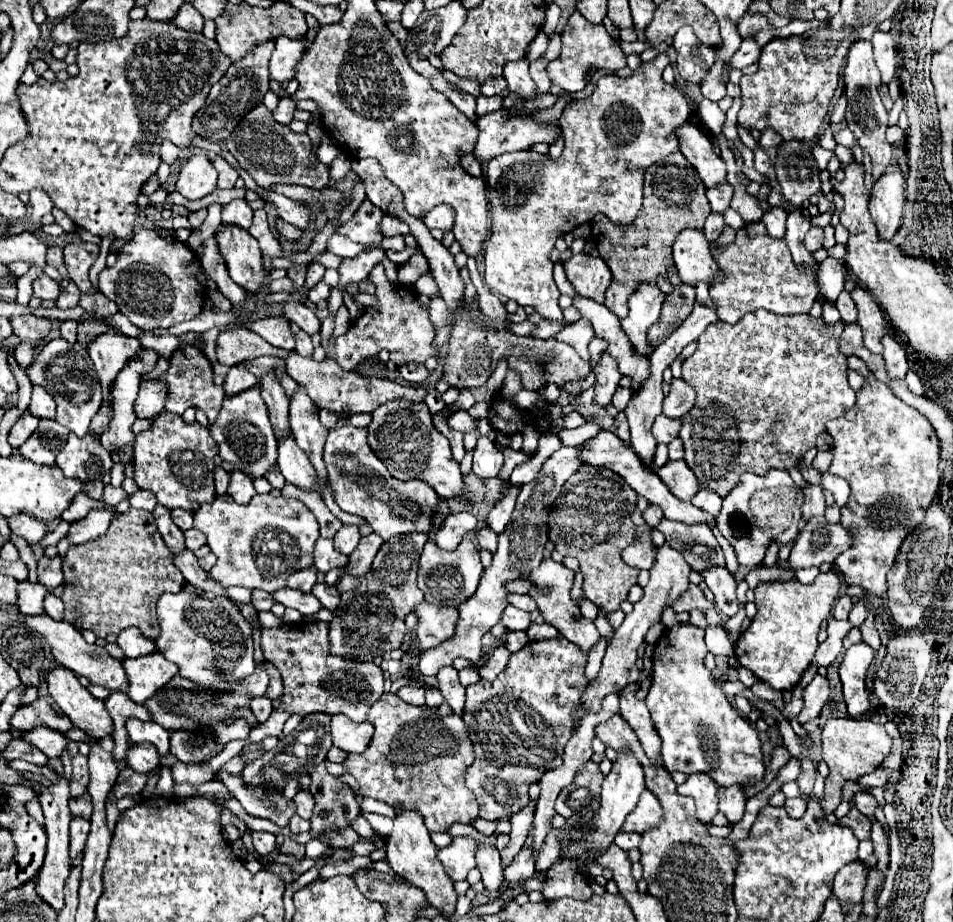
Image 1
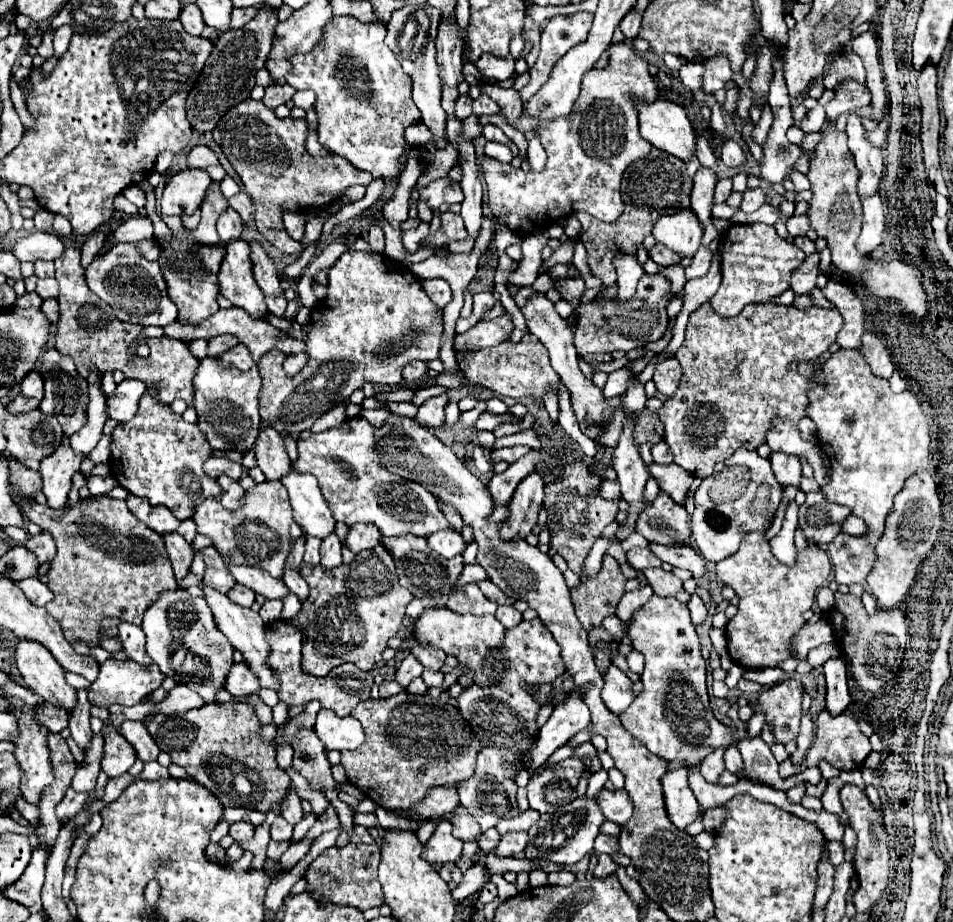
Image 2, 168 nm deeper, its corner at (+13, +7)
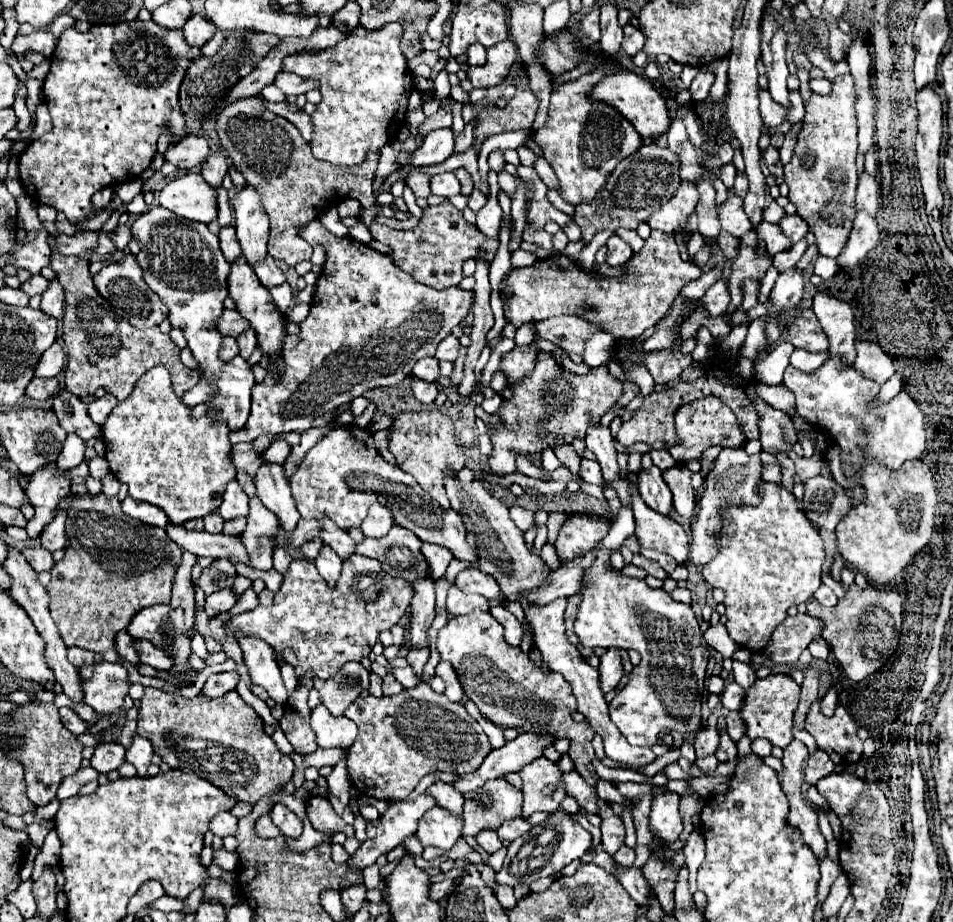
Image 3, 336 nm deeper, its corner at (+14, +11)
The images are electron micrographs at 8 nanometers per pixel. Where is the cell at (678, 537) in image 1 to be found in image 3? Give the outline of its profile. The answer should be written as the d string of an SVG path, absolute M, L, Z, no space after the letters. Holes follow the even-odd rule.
M651 466L649 470L639 470L637 486L639 486L641 498L649 508L653 508L655 512L661 512L663 516L669 516L669 512L673 510L673 498L659 468Z

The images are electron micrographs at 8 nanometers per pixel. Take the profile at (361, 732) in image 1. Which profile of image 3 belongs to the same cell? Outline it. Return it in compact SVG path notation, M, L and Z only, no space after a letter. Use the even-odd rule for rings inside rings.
M323 704L313 710L311 728L319 748L349 748L357 738L357 726L345 716L333 716Z

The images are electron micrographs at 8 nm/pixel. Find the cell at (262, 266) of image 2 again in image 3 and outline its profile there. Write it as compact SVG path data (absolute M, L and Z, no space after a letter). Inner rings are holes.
M245 184L243 190L233 194L231 206L235 212L235 230L243 256L249 264L263 260L267 256L267 236L269 236L269 218L261 204L257 190Z

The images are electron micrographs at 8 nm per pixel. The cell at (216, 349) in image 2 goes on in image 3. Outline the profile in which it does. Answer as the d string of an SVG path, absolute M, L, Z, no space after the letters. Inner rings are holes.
M223 338L221 350L219 350L219 358L221 358L223 362L229 362L229 360L233 360L237 354L239 354L237 340L235 340L235 338Z

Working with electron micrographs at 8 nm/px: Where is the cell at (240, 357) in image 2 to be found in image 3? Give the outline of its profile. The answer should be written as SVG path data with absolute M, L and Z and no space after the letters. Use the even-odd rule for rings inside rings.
M247 328L245 332L241 332L239 338L237 338L237 342L239 342L241 356L243 356L245 360L247 360L247 358L253 354L253 350L257 348L257 336L255 336L255 332L253 332L251 328Z

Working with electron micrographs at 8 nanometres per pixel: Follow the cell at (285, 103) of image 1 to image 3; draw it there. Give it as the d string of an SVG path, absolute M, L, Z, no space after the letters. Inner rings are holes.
M279 72L275 78L275 86L287 96L299 96L309 90L317 90L317 80L307 80L291 72Z

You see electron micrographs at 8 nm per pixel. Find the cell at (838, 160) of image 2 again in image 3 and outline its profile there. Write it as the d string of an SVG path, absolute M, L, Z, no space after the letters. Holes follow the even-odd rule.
M849 74L837 76L827 96L813 94L805 102L803 128L791 162L785 164L785 184L789 186L789 202L797 206L797 214L809 224L815 234L819 254L837 258L837 252L849 238L855 212L857 188L857 126L853 116L853 78Z

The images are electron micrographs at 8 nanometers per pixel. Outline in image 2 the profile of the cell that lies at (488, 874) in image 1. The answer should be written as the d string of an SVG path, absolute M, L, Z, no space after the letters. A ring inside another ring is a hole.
M464 808L456 812L456 816L452 818L452 824L454 824L454 836L462 842L476 842L478 836L482 834L478 822Z

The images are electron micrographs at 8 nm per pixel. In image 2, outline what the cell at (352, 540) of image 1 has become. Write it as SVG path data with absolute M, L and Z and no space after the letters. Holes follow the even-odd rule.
M332 532L328 538L322 540L322 548L320 548L320 556L322 556L322 566L324 568L336 568L342 564L342 544L336 532Z

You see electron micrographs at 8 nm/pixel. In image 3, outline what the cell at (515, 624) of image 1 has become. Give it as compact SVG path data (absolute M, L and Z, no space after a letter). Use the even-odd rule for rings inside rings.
M493 606L491 614L505 628L505 632L503 632L505 642L509 646L519 646L521 640L523 640L523 626L521 626L521 622L509 610L505 610L503 606Z

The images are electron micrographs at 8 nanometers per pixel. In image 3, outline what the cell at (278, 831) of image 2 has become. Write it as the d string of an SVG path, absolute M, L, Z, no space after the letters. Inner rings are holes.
M261 816L261 818L257 818L253 832L255 832L257 836L261 836L261 838L275 838L275 836L281 834L279 828L273 824L271 816Z

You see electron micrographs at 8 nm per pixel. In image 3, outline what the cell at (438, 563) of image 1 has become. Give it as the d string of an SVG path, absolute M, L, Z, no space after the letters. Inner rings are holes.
M393 526L383 538L365 538L357 544L357 554L375 558L381 562L383 570L391 576L403 576L413 582L417 576L427 576L425 560L421 560L421 540L413 532Z

